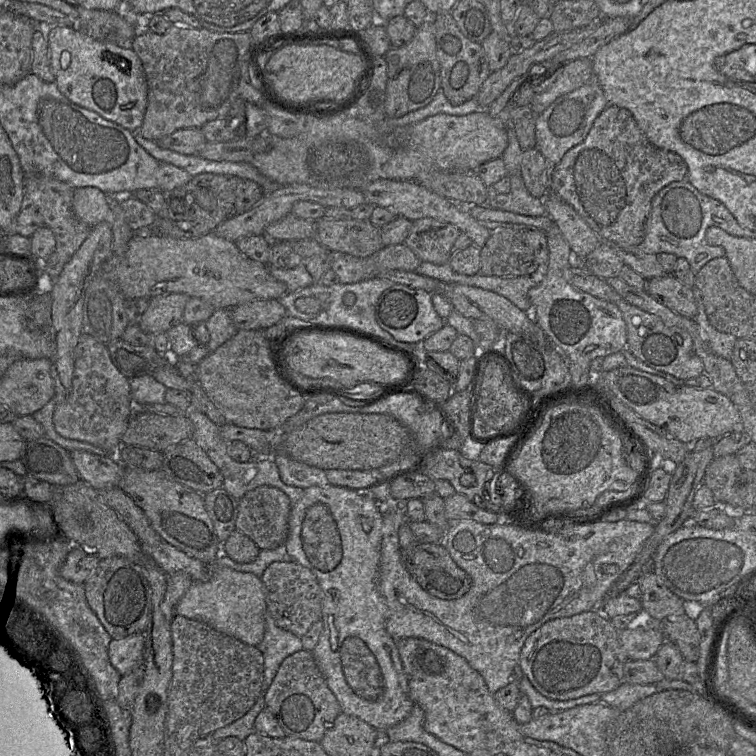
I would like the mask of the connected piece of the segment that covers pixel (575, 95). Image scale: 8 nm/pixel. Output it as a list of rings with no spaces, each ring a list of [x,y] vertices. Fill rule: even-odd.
[[[593,79],[580,88],[558,97],[535,117],[535,149],[544,156],[549,169],[553,169],[568,150],[584,141],[595,119],[608,105],[602,88]]]

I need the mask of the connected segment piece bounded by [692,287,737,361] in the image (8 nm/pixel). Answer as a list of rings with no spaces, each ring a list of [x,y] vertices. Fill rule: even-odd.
[[[694,287],[692,292],[697,305],[697,315],[694,320],[699,326],[703,340],[711,352],[731,361],[737,338],[734,335],[719,332],[709,323],[700,291]]]

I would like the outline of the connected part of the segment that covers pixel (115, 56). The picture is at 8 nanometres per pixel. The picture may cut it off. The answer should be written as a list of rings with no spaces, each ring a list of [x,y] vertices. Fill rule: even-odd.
[[[70,26],[46,28],[49,65],[59,91],[74,104],[98,113],[129,131],[139,130],[147,106],[143,65],[130,46],[99,41]]]

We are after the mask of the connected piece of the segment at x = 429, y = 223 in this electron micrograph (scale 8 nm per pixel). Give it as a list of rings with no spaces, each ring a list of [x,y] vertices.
[[[421,218],[412,222],[404,244],[421,262],[447,264],[451,258],[451,248],[461,234],[460,230],[433,218]]]

